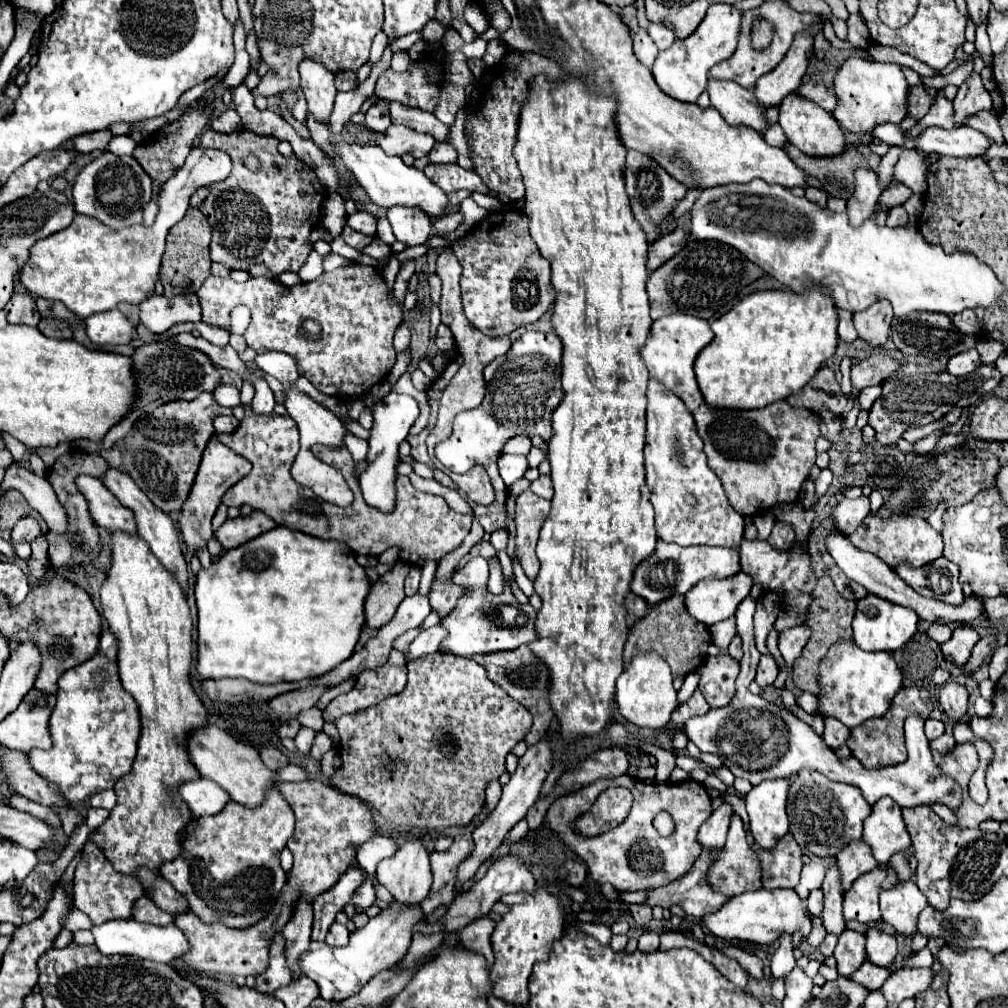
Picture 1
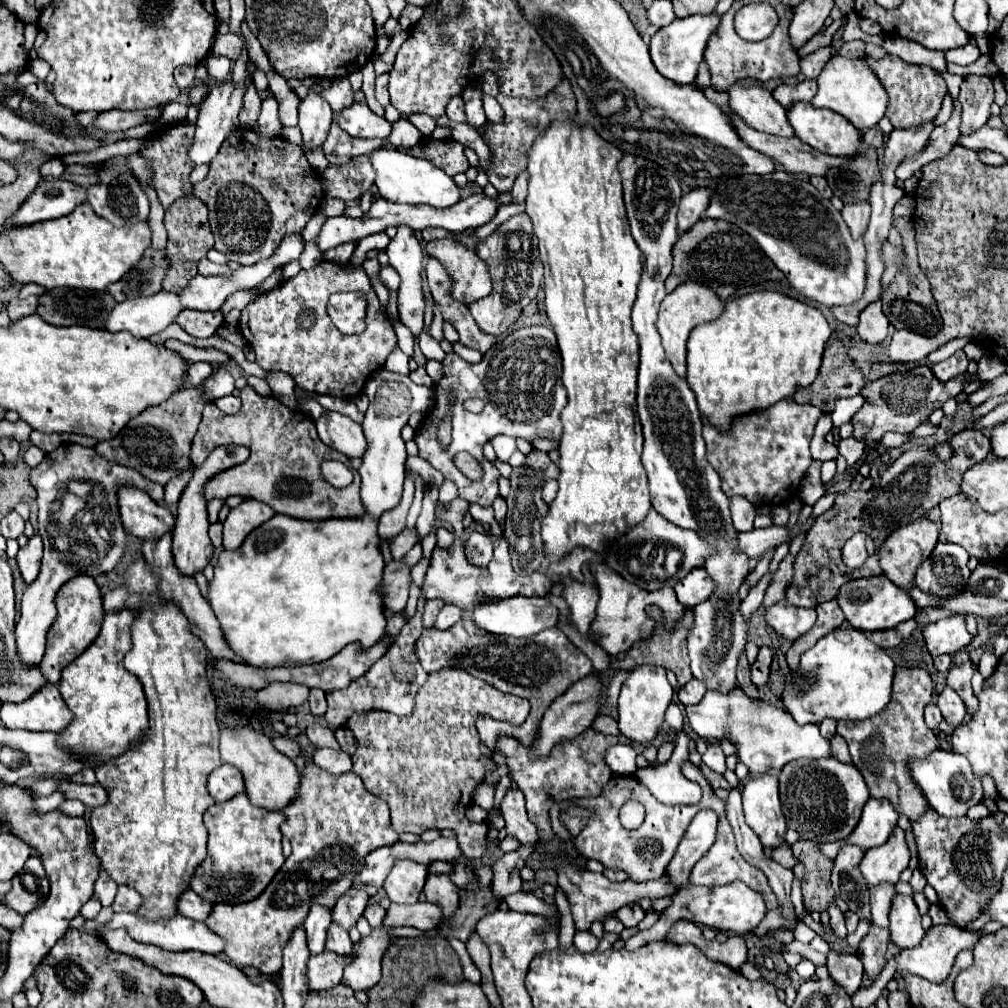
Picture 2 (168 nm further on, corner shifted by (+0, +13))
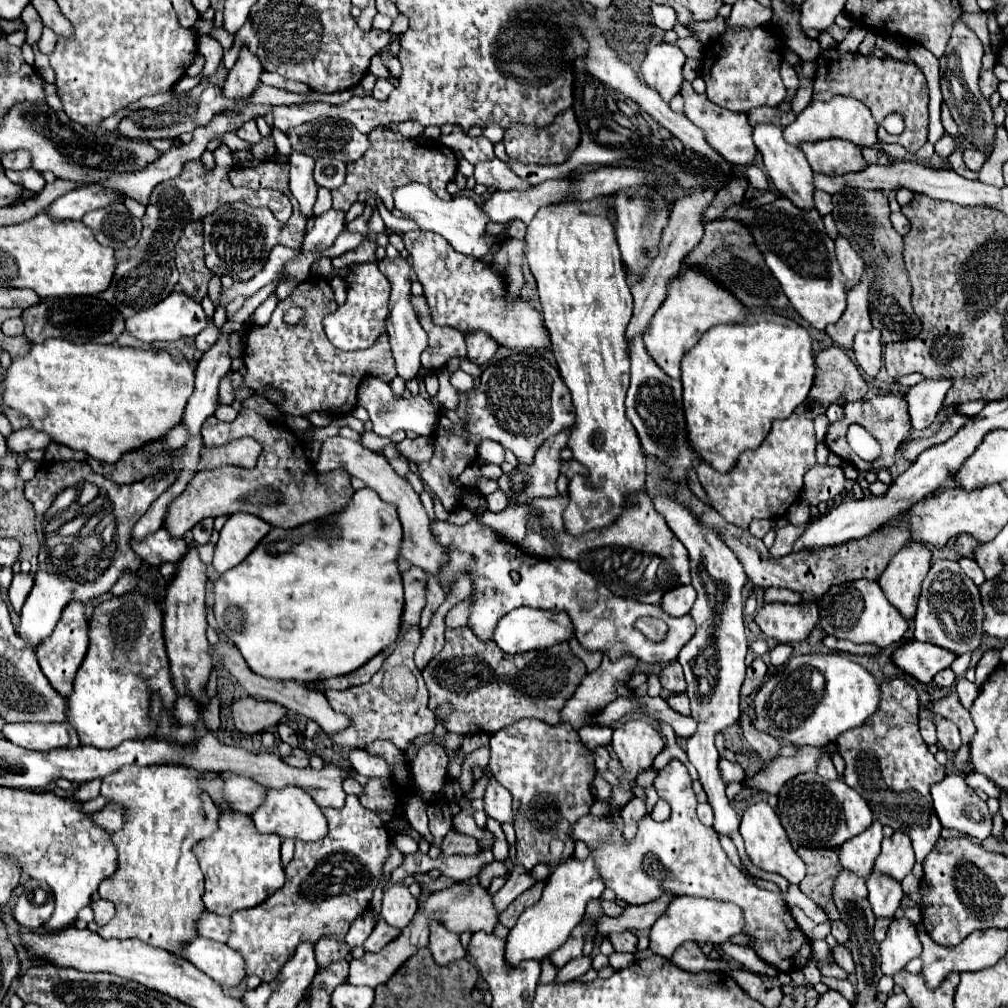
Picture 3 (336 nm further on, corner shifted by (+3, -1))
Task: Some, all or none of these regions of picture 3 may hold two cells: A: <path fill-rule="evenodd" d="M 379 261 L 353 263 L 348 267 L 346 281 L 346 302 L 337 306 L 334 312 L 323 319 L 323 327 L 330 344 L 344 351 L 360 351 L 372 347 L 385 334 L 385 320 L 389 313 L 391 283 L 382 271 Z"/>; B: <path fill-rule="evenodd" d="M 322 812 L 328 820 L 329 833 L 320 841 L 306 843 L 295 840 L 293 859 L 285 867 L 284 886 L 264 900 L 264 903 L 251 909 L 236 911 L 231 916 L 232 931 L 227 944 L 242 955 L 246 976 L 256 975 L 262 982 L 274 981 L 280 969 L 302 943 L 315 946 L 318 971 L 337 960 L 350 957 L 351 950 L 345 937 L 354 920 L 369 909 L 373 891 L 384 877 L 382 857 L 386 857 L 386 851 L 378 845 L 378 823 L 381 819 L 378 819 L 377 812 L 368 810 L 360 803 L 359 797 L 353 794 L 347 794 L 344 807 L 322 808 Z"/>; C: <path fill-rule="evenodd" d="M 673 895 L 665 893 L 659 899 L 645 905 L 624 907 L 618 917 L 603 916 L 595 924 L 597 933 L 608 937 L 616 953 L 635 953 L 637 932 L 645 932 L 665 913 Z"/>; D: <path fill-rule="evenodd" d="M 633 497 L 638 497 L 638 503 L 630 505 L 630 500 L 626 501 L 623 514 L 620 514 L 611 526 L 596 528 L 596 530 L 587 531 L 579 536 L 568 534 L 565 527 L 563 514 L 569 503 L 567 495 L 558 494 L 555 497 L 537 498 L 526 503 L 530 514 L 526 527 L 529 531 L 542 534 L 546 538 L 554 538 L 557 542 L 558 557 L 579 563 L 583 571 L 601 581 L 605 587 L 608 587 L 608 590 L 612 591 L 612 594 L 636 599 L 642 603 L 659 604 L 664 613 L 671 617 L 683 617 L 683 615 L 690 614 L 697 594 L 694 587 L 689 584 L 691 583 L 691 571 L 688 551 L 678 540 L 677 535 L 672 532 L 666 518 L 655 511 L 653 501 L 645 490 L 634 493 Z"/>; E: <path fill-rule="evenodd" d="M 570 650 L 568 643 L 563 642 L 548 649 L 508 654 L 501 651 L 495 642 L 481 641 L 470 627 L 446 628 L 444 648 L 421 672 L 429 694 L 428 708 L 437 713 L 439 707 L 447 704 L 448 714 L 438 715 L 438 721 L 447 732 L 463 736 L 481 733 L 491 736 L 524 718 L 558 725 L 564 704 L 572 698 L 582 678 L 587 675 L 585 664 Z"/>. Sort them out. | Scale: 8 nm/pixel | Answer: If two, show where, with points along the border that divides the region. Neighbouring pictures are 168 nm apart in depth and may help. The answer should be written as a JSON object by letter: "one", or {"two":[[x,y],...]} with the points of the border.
{"A":"one","B":{"two":[[344,940],[324,935],[315,945]]},"C":{"two":[[635,933],[630,930],[623,930],[611,932],[607,936]]},"D":{"two":[[688,584],[674,586],[659,599],[659,603]]},"E":"one"}

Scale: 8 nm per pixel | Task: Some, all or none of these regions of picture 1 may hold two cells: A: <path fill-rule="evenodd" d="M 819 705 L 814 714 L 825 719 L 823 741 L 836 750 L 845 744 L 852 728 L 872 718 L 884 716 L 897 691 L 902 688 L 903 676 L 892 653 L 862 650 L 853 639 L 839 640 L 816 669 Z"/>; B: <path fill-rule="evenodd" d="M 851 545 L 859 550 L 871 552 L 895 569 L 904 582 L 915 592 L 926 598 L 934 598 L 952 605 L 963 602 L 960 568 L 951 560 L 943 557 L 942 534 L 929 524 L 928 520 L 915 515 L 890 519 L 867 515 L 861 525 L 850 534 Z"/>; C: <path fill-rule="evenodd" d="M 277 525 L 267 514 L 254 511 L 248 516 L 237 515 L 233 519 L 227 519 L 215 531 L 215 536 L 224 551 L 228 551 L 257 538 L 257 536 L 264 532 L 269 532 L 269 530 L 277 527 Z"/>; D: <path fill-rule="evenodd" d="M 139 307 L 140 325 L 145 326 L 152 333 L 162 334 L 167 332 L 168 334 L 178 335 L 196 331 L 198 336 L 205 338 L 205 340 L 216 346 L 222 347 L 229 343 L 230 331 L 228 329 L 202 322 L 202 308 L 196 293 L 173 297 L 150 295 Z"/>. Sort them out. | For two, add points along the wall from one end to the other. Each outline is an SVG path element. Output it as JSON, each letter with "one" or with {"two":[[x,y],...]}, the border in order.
{"A":{"two":[[825,719],[829,716],[836,717],[849,730]]},"B":{"two":[[942,557],[937,557],[919,567],[903,563],[893,568]]},"C":"one","D":{"two":[[201,321],[175,324],[167,332]]}}

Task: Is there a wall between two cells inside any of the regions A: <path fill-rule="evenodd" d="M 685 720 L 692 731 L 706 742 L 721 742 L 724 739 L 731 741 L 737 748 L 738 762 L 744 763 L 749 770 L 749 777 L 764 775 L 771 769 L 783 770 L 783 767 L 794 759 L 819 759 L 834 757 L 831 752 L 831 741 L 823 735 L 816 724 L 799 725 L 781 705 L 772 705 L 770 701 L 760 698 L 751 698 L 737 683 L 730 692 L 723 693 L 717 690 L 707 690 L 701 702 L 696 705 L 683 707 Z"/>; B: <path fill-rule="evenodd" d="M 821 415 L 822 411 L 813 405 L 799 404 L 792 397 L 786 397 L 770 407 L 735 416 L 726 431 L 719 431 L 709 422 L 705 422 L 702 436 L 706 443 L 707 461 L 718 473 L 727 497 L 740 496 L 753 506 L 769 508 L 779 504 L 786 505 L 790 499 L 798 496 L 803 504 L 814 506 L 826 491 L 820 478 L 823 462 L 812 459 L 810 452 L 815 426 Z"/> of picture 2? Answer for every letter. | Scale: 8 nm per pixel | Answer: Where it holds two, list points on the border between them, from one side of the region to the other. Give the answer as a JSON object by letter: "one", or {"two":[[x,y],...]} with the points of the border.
{"A":"one","B":{"two":[[813,459],[800,480],[798,495]]}}

